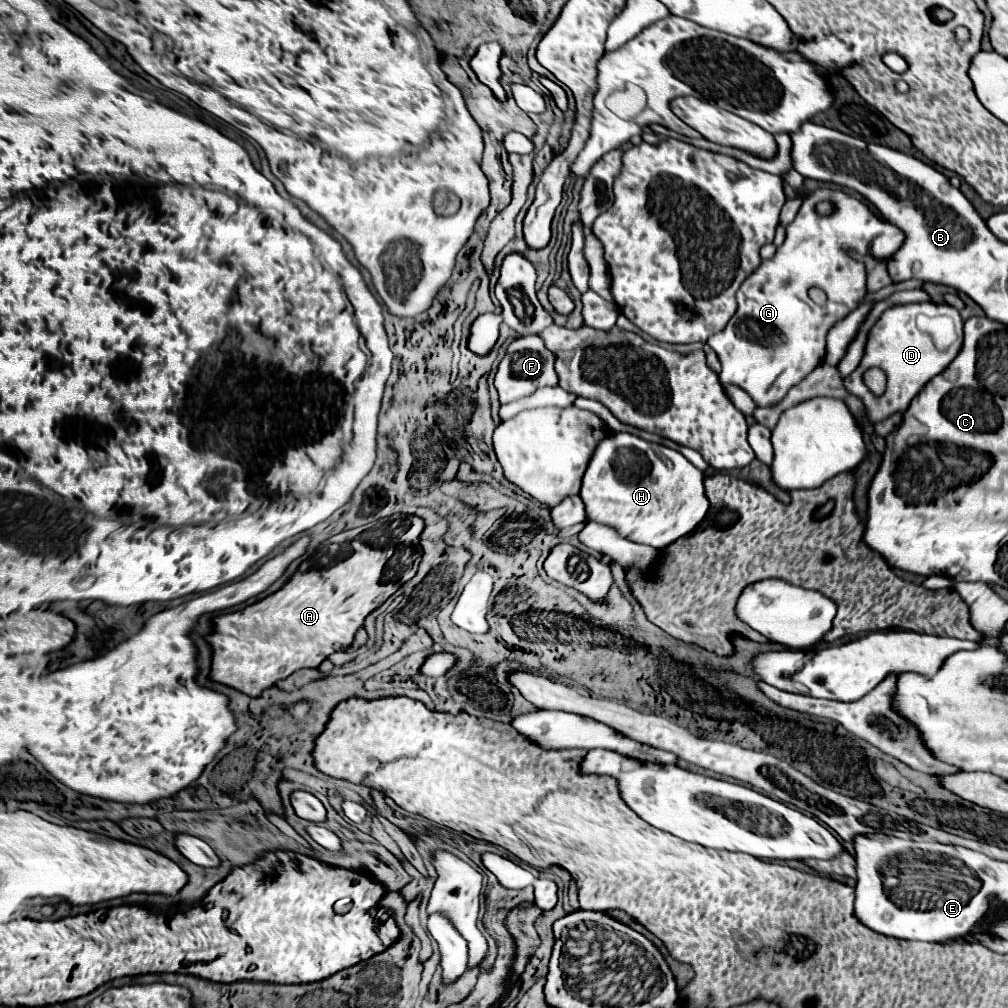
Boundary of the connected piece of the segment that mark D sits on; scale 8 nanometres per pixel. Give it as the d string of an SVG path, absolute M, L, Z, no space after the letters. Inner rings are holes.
M910 303L886 309L868 333L864 357L856 371L844 379L848 393L862 399L866 407L866 419L876 425L894 413L904 413L912 399L922 391L922 387L938 373L942 373L948 363L958 355L963 343L964 321L959 311L946 303ZM870 367L880 367L888 375L888 387L882 397L868 391L862 375Z

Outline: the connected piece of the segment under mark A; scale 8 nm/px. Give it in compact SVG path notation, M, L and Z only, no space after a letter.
M390 515L380 521L342 531L324 541L288 581L286 587L244 607L242 611L224 613L214 619L216 631L208 637L214 647L212 679L230 685L246 695L258 697L264 689L276 685L298 669L318 667L336 651L344 651L354 643L358 629L364 627L366 617L376 611L388 597L392 597L406 581L416 575L420 565L420 535L424 519L414 515Z

